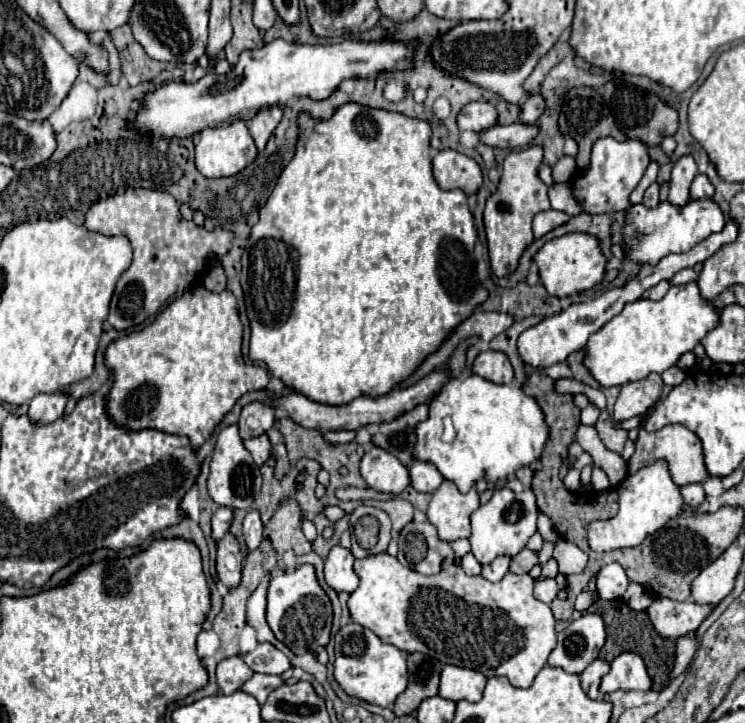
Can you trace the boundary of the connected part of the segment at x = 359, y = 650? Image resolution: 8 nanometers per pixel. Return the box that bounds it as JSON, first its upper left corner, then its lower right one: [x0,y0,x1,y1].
[333,622,407,706]

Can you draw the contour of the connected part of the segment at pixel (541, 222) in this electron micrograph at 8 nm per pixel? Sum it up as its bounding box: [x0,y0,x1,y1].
[533,210,569,238]

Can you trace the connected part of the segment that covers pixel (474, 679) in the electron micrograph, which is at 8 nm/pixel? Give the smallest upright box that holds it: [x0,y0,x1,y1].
[439,666,487,702]

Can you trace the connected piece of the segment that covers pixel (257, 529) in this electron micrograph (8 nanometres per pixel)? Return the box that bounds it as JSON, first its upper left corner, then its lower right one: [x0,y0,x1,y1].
[243,510,263,550]

